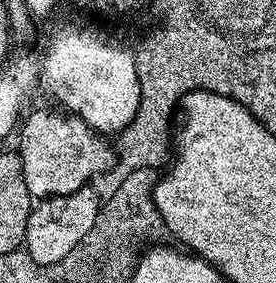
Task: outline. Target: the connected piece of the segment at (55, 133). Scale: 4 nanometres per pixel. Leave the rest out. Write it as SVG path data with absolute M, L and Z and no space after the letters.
M35 109L29 113L22 118L17 129L17 152L25 171L25 187L29 187L32 198L69 195L94 182L96 177L115 165L117 153L112 142L110 145L106 136L90 129L79 117L62 112L50 113L47 109Z

